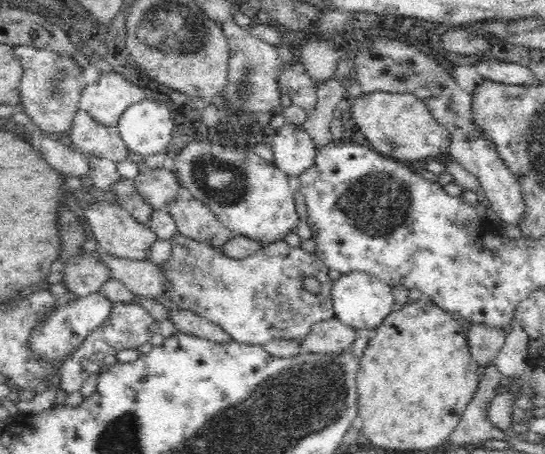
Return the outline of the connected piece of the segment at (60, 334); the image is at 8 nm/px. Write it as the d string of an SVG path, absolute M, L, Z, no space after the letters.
M99 292L69 302L63 301L60 304L60 309L54 312L45 324L33 330L29 348L35 354L44 354L44 357L48 359L62 358L68 351L75 351L84 342L87 335L97 330L100 325L103 325L109 319L113 312L113 304L113 300L106 298Z

